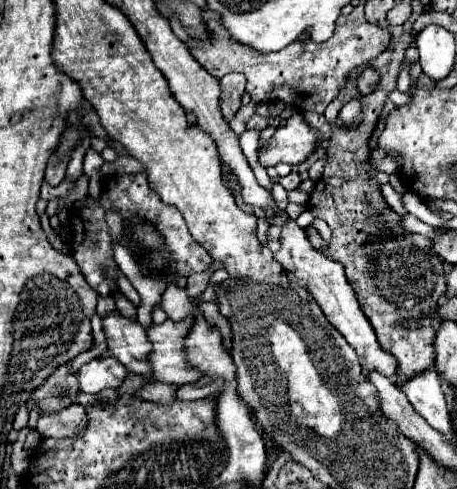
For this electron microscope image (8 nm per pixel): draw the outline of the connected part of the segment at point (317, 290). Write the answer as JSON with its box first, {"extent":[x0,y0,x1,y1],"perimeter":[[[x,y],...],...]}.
{"extent":[274,220,398,378],"perimeter":[[[288,220],[288,224],[282,228],[282,248],[280,248],[280,252],[274,254],[274,260],[278,260],[296,280],[304,280],[308,284],[308,292],[314,296],[314,300],[324,310],[324,316],[328,318],[328,322],[356,350],[364,376],[368,376],[374,370],[388,376],[388,378],[396,376],[398,360],[394,360],[394,356],[390,352],[380,348],[380,344],[376,340],[376,334],[374,334],[370,322],[366,320],[366,316],[362,314],[360,304],[354,296],[354,290],[350,288],[350,284],[344,276],[342,264],[338,264],[338,262],[330,260],[326,254],[314,250],[308,236],[306,236],[306,232],[294,220]]]}

